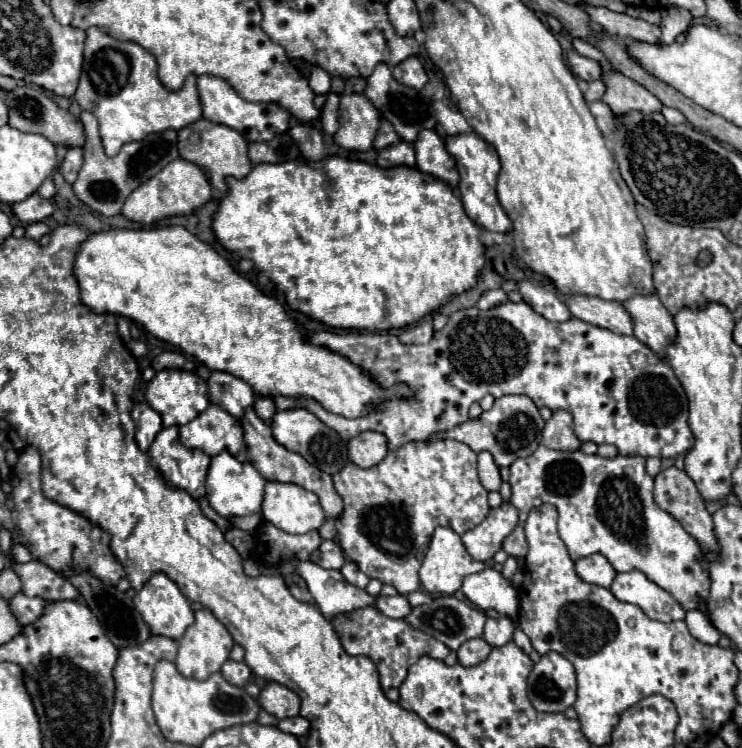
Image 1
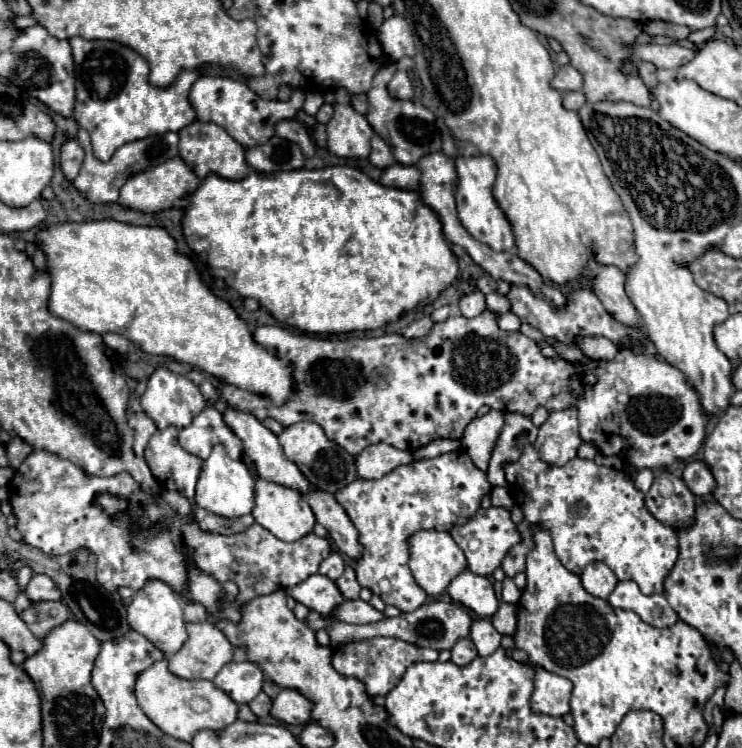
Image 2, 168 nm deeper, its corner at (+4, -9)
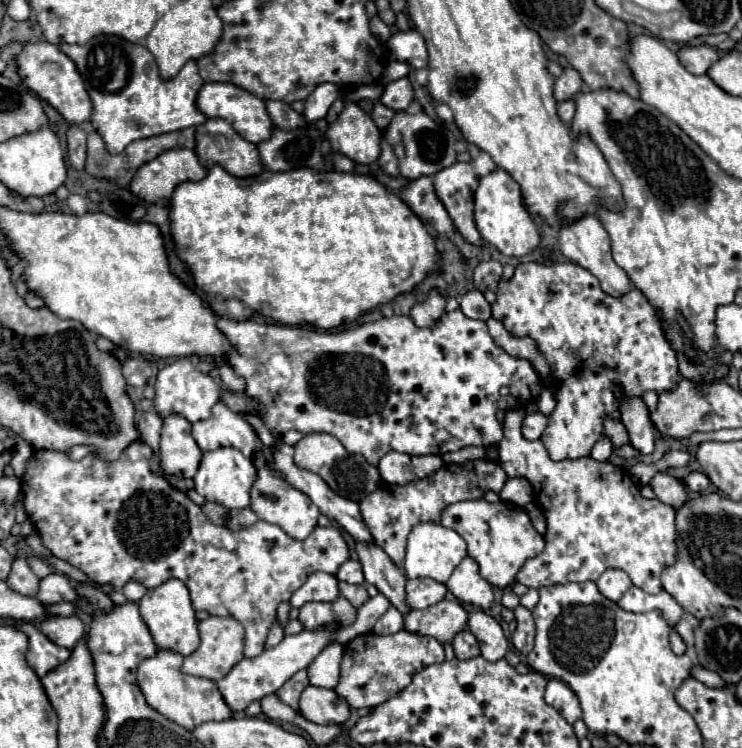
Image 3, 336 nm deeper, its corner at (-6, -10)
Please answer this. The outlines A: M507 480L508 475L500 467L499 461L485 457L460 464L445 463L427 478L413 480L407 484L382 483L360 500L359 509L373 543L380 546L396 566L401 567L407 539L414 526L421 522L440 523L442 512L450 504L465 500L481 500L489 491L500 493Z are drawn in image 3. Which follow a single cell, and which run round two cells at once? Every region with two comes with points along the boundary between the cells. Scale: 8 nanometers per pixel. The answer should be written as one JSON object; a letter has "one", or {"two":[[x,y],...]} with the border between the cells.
{"A":"one"}

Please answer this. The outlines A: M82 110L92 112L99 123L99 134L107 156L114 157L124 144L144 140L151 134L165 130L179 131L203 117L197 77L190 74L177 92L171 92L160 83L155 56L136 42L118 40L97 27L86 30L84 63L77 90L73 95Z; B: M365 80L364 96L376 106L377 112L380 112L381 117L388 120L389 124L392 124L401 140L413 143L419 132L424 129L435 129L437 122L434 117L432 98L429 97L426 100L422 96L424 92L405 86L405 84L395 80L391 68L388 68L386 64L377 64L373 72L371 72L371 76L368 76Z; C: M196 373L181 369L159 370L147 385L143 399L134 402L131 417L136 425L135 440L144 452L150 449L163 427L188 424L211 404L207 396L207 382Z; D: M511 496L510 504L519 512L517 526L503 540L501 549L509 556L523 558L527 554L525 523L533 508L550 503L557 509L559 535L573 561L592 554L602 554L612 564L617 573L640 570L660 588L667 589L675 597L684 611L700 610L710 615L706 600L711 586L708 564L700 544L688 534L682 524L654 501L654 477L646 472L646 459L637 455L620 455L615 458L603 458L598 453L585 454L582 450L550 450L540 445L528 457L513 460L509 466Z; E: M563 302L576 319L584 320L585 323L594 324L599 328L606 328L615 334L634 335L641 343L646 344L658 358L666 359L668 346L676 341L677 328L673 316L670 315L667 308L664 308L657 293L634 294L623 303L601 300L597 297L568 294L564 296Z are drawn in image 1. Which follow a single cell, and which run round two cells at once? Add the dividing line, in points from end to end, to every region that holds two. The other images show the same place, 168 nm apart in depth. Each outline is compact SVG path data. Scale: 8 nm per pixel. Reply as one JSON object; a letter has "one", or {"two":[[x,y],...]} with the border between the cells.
{"A":"one","B":"one","C":{"two":[[142,399],[159,414],[163,426]]},"D":"one","E":{"two":[[622,303],[621,305],[631,317],[633,334]]}}

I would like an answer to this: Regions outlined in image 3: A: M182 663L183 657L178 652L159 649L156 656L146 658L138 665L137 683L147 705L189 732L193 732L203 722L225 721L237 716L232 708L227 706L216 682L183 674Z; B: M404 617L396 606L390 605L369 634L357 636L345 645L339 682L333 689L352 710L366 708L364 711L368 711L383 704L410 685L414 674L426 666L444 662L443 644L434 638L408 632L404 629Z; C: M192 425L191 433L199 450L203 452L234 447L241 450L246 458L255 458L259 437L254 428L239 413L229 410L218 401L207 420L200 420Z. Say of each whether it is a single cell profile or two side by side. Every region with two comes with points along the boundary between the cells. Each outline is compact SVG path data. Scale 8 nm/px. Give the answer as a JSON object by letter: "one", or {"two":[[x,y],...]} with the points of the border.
{"A":"one","B":{"two":[[403,629],[386,635],[371,632]]},"C":"one"}

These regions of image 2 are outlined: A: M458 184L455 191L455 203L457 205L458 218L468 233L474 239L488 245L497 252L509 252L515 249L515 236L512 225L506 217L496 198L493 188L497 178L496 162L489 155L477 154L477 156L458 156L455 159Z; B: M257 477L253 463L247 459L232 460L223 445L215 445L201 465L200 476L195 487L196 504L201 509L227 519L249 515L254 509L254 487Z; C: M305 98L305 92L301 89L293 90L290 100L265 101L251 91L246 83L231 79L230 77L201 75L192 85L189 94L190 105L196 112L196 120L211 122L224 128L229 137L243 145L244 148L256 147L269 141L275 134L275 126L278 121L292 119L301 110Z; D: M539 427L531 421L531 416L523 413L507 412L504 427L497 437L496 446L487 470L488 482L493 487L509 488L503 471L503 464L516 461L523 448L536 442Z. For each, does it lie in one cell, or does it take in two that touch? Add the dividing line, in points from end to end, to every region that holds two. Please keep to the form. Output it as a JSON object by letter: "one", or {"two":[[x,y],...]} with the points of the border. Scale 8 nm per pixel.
{"A":"one","B":"one","C":"one","D":"one"}

